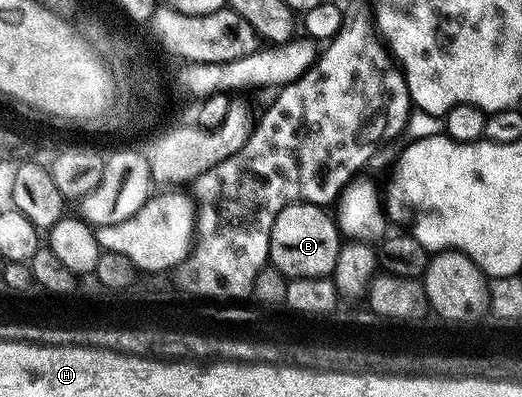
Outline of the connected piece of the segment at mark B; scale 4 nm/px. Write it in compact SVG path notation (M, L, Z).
M291 204L274 218L268 260L283 276L298 279L331 277L339 260L342 237L335 219L319 204Z

